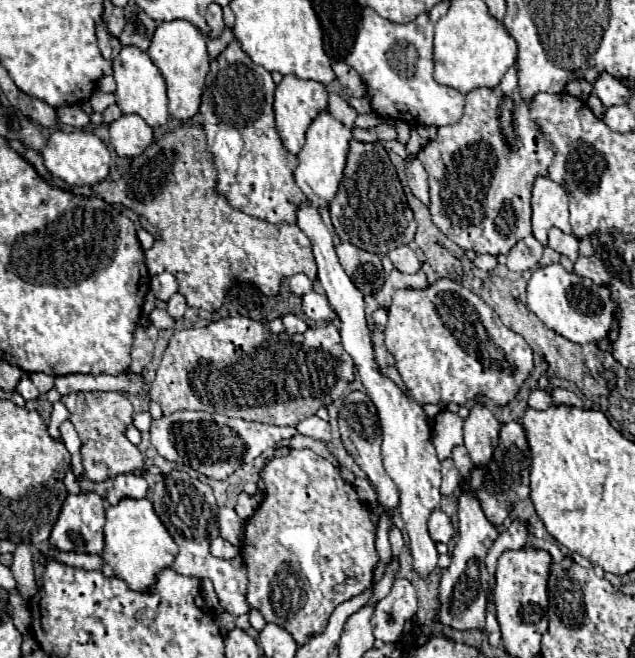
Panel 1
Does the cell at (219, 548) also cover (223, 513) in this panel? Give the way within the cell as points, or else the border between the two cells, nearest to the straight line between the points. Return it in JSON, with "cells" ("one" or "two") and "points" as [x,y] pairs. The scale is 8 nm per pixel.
{"cells":"two","points":[[219,537],[224,538],[224,540],[227,540],[228,542],[233,543],[234,546],[240,548]]}

